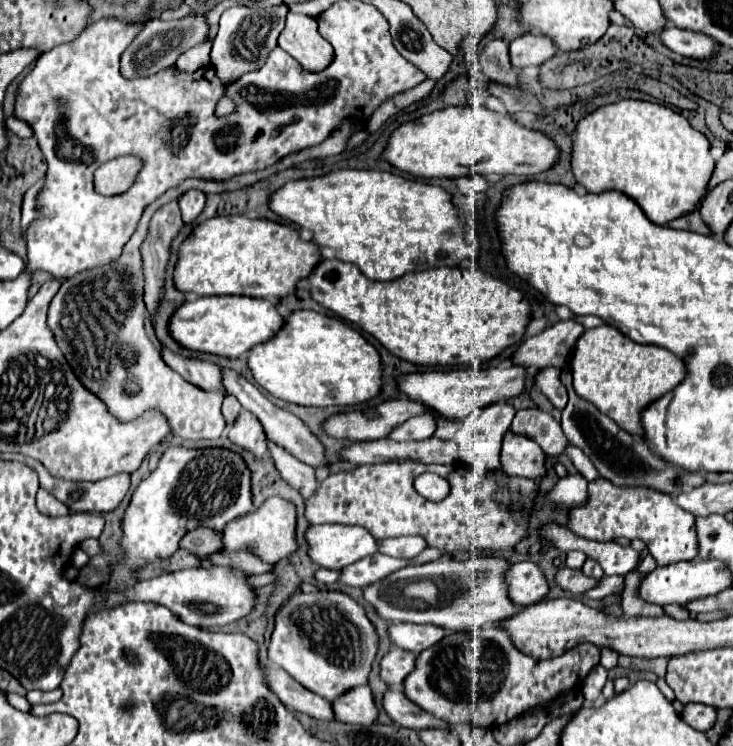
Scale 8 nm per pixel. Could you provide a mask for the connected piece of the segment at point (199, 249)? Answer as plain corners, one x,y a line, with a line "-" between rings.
220,216
198,224
186,238
174,270
174,284
182,292
200,296
240,294
280,300
294,294
298,282
308,278
308,272
320,260
320,248
302,240
300,232
292,226
246,216

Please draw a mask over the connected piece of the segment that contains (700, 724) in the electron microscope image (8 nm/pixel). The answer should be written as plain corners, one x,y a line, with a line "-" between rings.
688,704
684,706
682,718
686,724
690,724
696,730
710,730
716,724
716,710
712,706
702,706
702,704

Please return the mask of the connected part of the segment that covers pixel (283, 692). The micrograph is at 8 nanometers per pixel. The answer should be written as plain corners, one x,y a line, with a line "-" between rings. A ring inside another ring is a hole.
282,668
266,670
266,682
290,712
304,712
316,720
334,720
332,704
322,696
306,690

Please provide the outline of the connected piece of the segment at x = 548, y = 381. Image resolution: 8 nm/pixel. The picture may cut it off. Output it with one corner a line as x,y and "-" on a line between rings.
544,368
536,374
536,386
542,390
542,394
554,404
554,408
562,410
568,402
566,388
560,382
560,370
558,368

